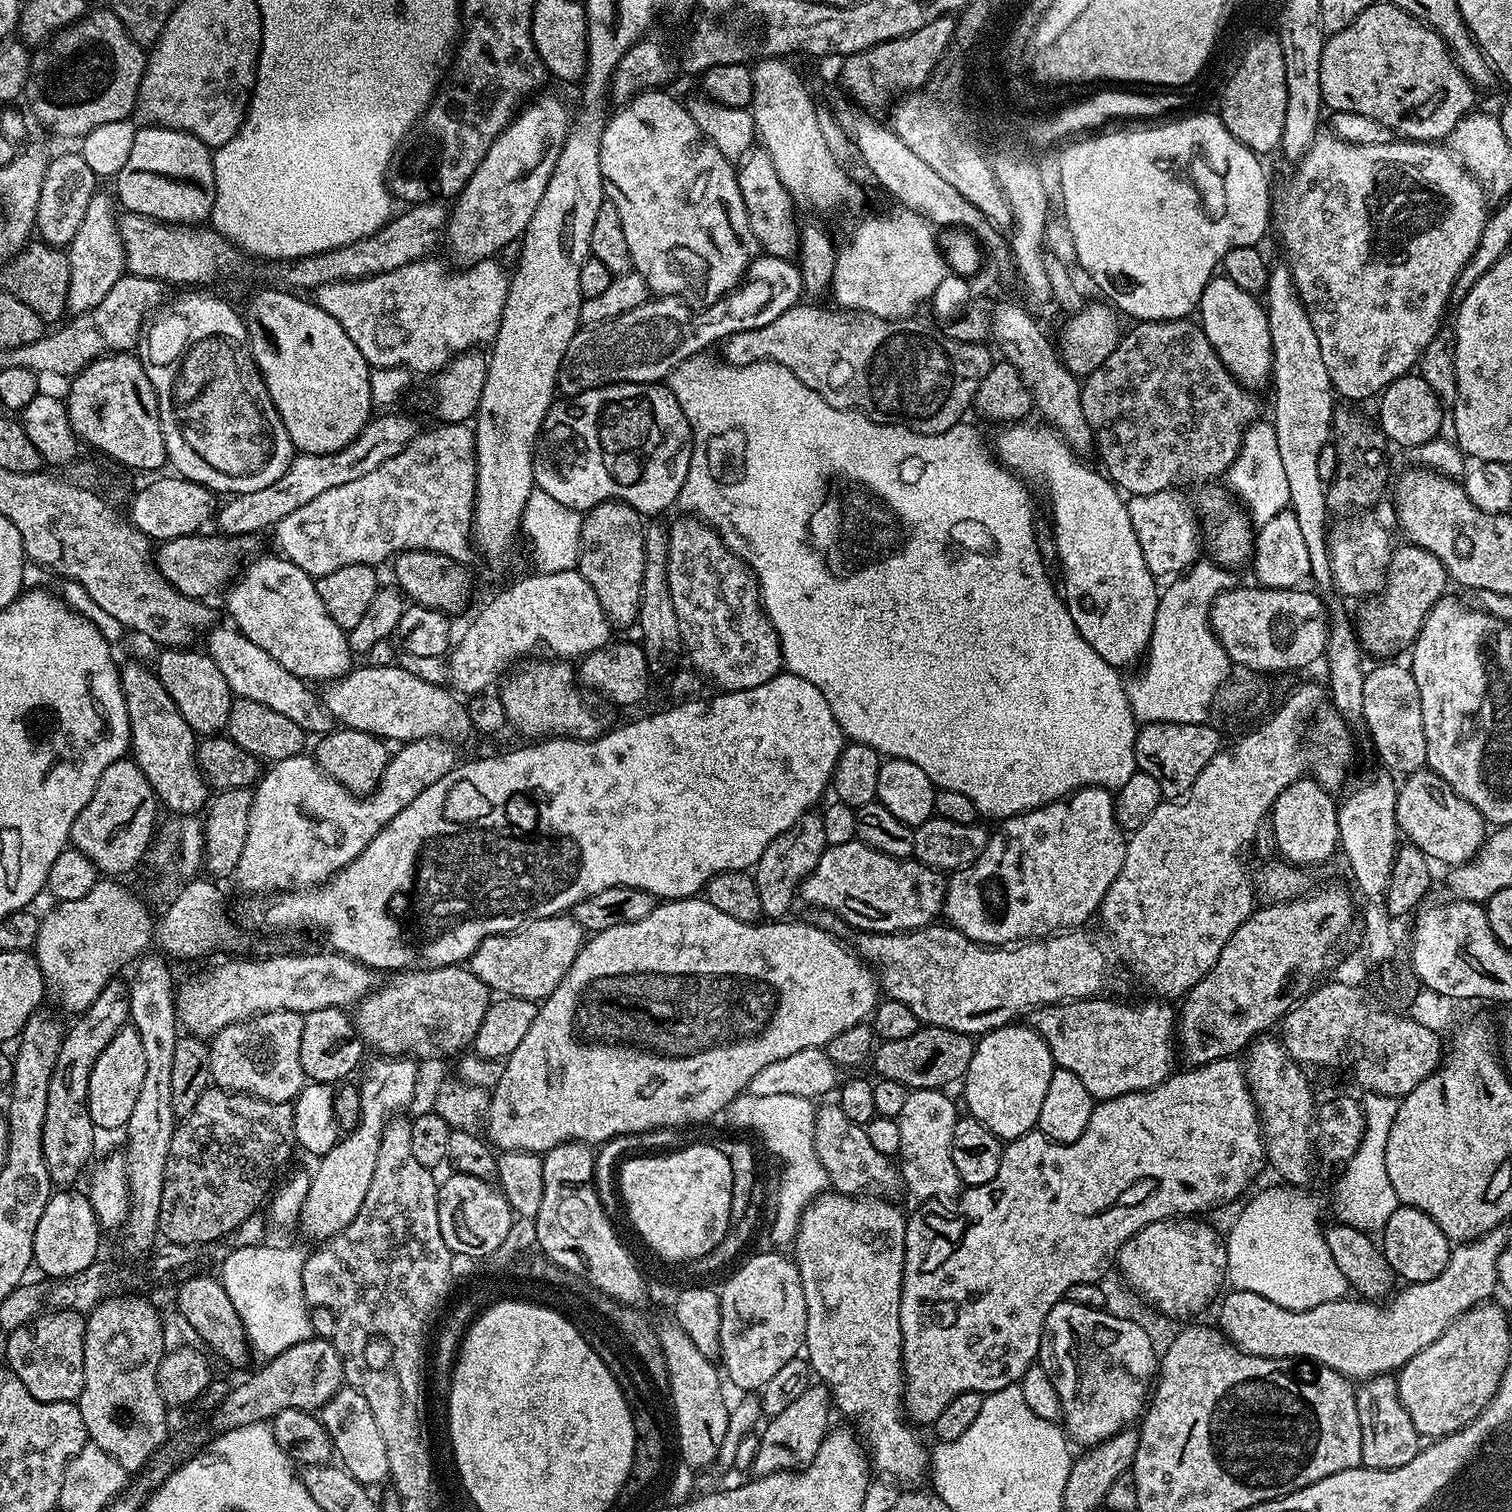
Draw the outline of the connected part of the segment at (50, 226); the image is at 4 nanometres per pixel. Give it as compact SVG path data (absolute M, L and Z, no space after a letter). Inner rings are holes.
M79 151L64 152L61 156L53 155L49 159L36 211L35 231L38 236L40 232L39 239L43 243L58 249L72 243L74 234L78 234L78 226L82 226L82 218L86 218L86 206L90 206L90 198L94 198L98 191L96 183L98 177Z

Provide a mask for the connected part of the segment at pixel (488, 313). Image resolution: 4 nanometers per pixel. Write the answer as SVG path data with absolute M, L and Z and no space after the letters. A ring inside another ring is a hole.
M437 258L415 260L412 264L398 266L398 270L390 270L382 274L367 276L361 280L339 280L315 289L314 302L346 334L350 334L350 342L362 350L362 358L372 368L407 368L413 374L429 372L435 374L445 368L448 362L462 352L475 349L476 344L491 345L498 334L498 326L502 318L502 310L506 306L509 273L496 264L495 259L477 260L469 263L461 272L451 272Z

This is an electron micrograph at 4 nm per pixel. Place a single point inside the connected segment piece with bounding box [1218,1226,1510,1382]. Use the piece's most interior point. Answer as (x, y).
(1358, 1338)

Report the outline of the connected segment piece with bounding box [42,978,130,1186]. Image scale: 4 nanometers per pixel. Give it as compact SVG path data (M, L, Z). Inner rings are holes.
M114 978L94 998L85 1012L79 1013L73 1028L64 1033L64 1041L58 1050L58 1062L54 1062L54 1074L50 1074L50 1094L46 1106L46 1122L42 1130L42 1154L46 1170L53 1185L72 1186L76 1179L93 1163L92 1151L96 1148L98 1129L88 1113L90 1070L98 1062L98 1054L110 1046L110 1038L118 1034L130 1020L129 985Z

